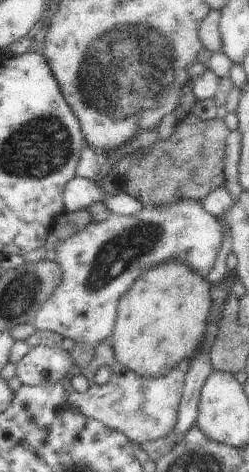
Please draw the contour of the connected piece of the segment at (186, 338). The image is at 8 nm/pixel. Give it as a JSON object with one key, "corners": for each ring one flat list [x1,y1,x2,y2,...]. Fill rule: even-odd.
{"corners":[[163,263,135,283,121,299,114,335,117,359,149,379,165,377,185,359,195,357,211,309,211,285,189,265]]}

